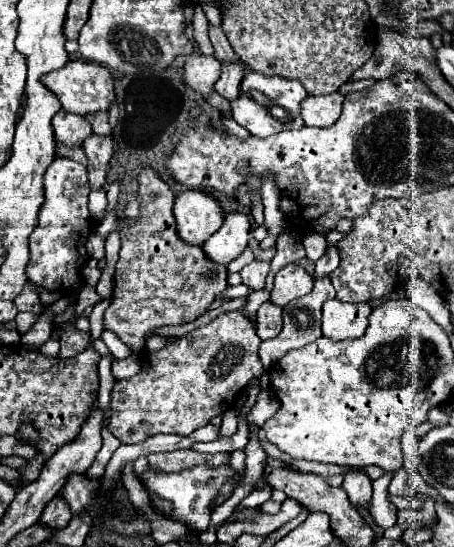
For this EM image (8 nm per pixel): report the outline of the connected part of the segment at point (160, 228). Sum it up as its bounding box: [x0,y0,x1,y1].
[104,167,228,353]

